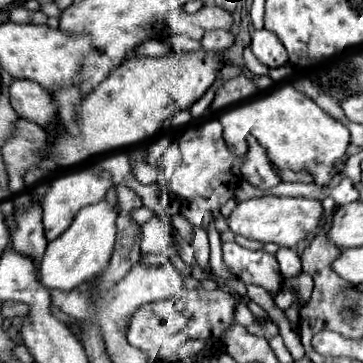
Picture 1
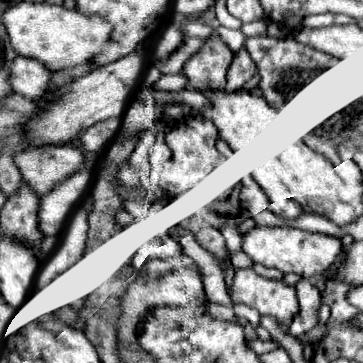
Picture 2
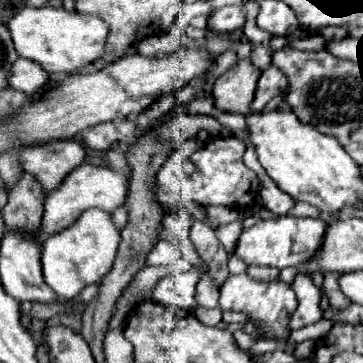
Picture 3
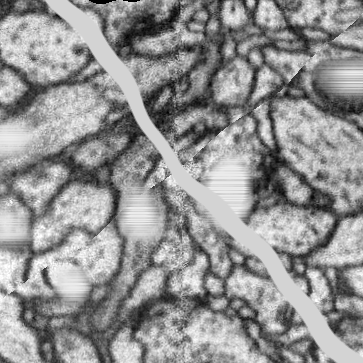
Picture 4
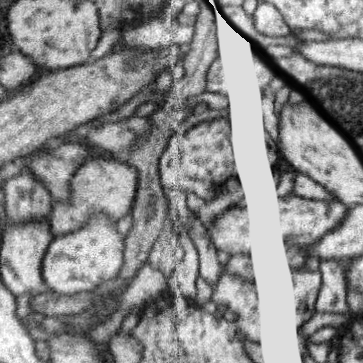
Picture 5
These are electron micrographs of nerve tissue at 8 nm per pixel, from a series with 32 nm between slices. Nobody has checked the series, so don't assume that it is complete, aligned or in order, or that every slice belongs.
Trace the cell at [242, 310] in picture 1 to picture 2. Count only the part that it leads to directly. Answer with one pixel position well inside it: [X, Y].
[259, 346]

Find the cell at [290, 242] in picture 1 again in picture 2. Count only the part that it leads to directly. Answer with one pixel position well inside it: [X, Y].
[311, 254]

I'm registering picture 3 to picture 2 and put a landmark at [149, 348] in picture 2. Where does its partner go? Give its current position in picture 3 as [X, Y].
[132, 341]

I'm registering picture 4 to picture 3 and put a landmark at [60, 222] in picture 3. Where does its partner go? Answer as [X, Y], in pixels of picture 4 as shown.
[44, 242]

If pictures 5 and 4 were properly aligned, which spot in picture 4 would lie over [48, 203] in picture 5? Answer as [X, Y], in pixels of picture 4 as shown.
[31, 220]

